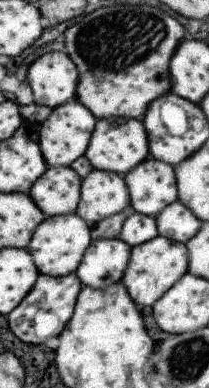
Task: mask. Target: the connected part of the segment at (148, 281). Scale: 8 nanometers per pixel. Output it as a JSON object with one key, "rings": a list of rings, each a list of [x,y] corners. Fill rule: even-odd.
{"rings":[[[157,235],[130,249],[130,256],[120,282],[125,286],[129,297],[140,309],[148,309],[187,272],[187,250],[183,242],[175,242]]]}

